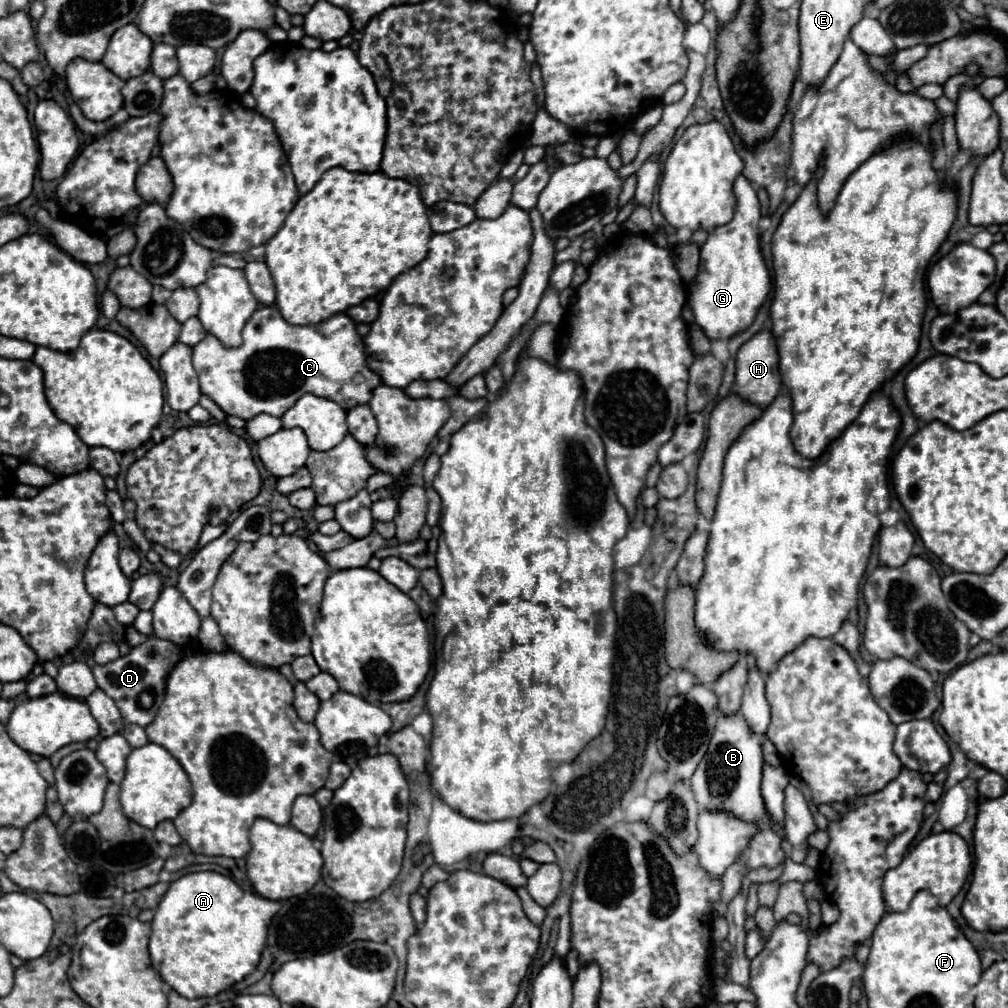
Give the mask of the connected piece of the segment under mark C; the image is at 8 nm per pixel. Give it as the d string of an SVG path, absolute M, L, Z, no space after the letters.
M261 306L253 312L243 328L243 344L237 348L223 346L213 334L207 334L197 348L193 348L193 366L199 374L201 392L209 396L225 414L249 420L257 414L283 416L303 394L315 394L341 404L345 410L371 400L371 392L381 384L379 376L365 368L363 340L357 334L355 322L347 314L335 314L329 320L313 326L289 324L275 306Z

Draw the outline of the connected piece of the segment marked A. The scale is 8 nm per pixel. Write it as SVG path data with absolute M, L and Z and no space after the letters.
M193 872L171 882L151 920L149 954L161 978L185 998L209 998L249 976L261 958L271 918L281 904L245 892L219 872Z

